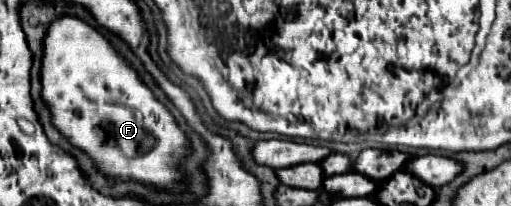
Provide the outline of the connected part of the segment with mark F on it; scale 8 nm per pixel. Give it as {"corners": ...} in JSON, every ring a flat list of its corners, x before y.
{"corners":[[63,17,51,23,45,35,45,57,41,69,43,99,53,111,53,125,79,149,85,149,107,175,115,179,137,179,161,187,179,187,175,165,189,151,187,137,177,127,169,109,155,99,141,77,117,55,109,41,93,27,75,17]]}

